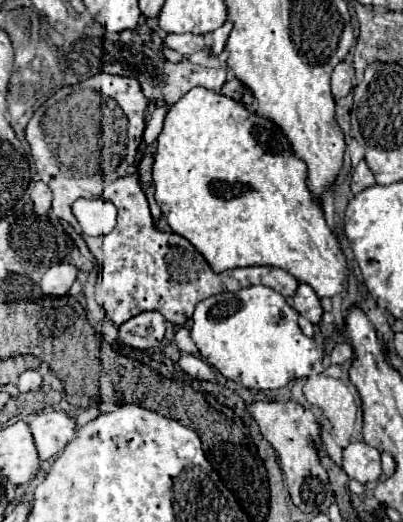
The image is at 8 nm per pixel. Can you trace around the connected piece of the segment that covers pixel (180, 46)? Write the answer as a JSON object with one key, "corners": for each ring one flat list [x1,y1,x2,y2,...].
{"corners":[[187,33,187,35,167,35,165,45,167,45,169,49,175,49,177,53,181,53,181,55,187,57,187,59,189,59,193,53,205,49,203,35,193,35,193,33]]}

